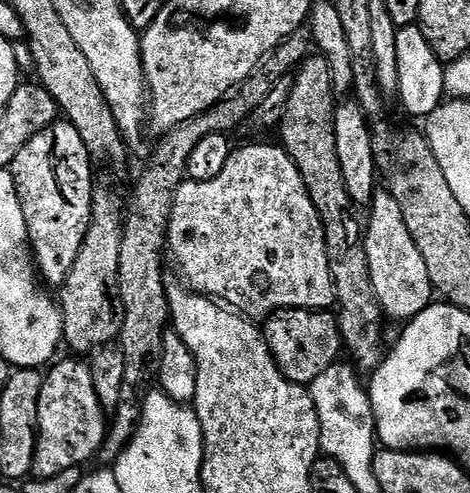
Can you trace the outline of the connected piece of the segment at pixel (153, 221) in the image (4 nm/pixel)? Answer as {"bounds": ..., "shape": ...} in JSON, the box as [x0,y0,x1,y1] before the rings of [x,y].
{"bounds":[98,24,313,468],"shape":[[[305,24],[293,32],[286,41],[278,43],[276,49],[256,67],[256,71],[217,106],[212,106],[206,112],[194,116],[194,120],[186,120],[173,130],[167,131],[161,137],[164,139],[157,144],[156,152],[145,168],[144,175],[137,180],[136,210],[140,215],[133,222],[131,219],[127,223],[120,257],[120,295],[124,319],[118,349],[124,353],[122,396],[118,400],[118,408],[111,411],[110,425],[104,431],[98,455],[101,467],[108,468],[116,463],[118,456],[122,456],[122,452],[128,447],[134,432],[140,426],[144,381],[147,380],[151,370],[153,373],[157,369],[162,352],[162,340],[170,326],[169,287],[164,286],[168,220],[172,217],[172,202],[176,198],[176,189],[188,178],[190,155],[202,140],[206,140],[206,136],[215,134],[232,136],[239,126],[247,127],[254,112],[258,112],[258,107],[265,102],[266,96],[270,96],[270,92],[274,92],[274,87],[289,77],[288,73],[291,75],[298,71],[313,50],[312,27]]]}

